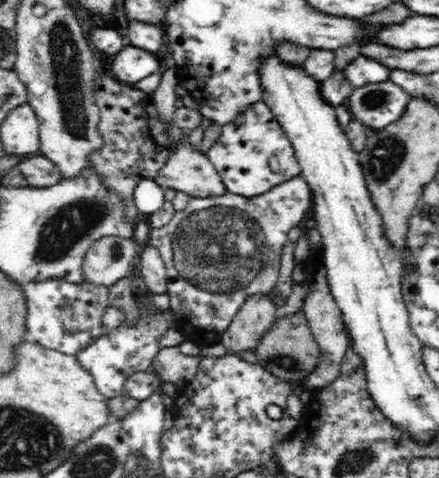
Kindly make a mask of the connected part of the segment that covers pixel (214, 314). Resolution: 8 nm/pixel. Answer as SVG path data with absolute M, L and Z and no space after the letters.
M299 174L251 198L229 193L210 196L209 199L193 197L185 209L176 211L165 227L151 229L148 244L159 251L165 263L170 309L175 313L177 327L181 329L186 342L195 342L202 348L220 341L233 316L248 297L274 291L281 259L271 251L282 251L288 245L289 231L298 227L307 209L312 208L311 205L312 191Z

